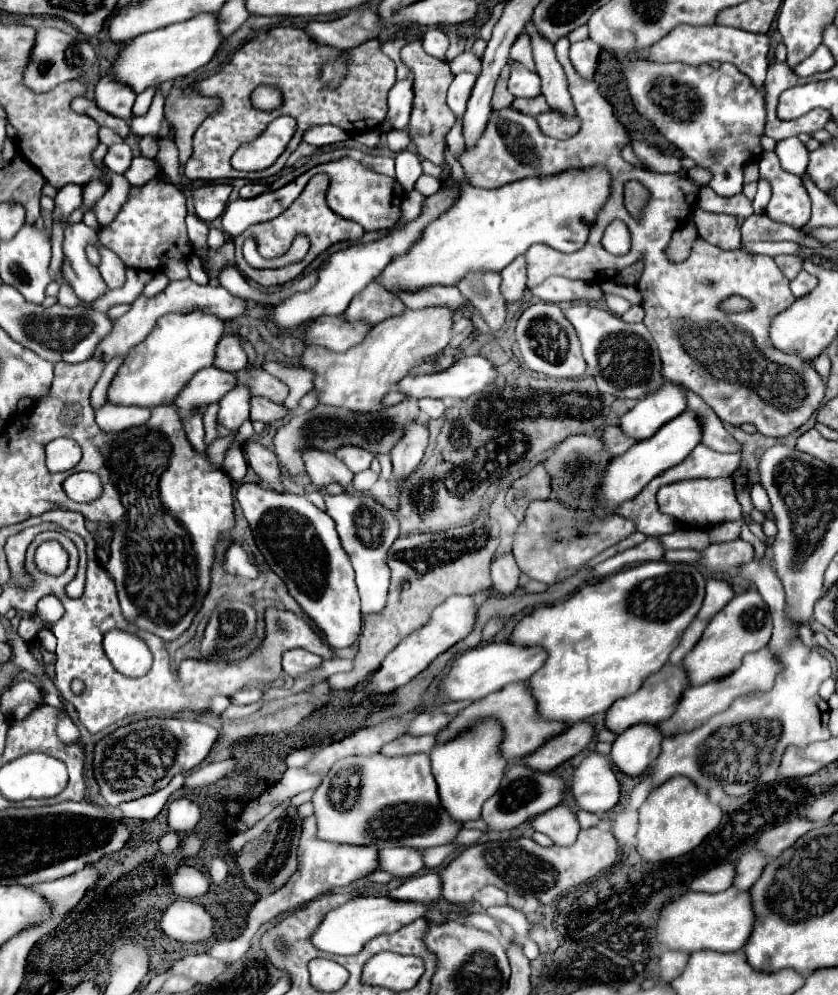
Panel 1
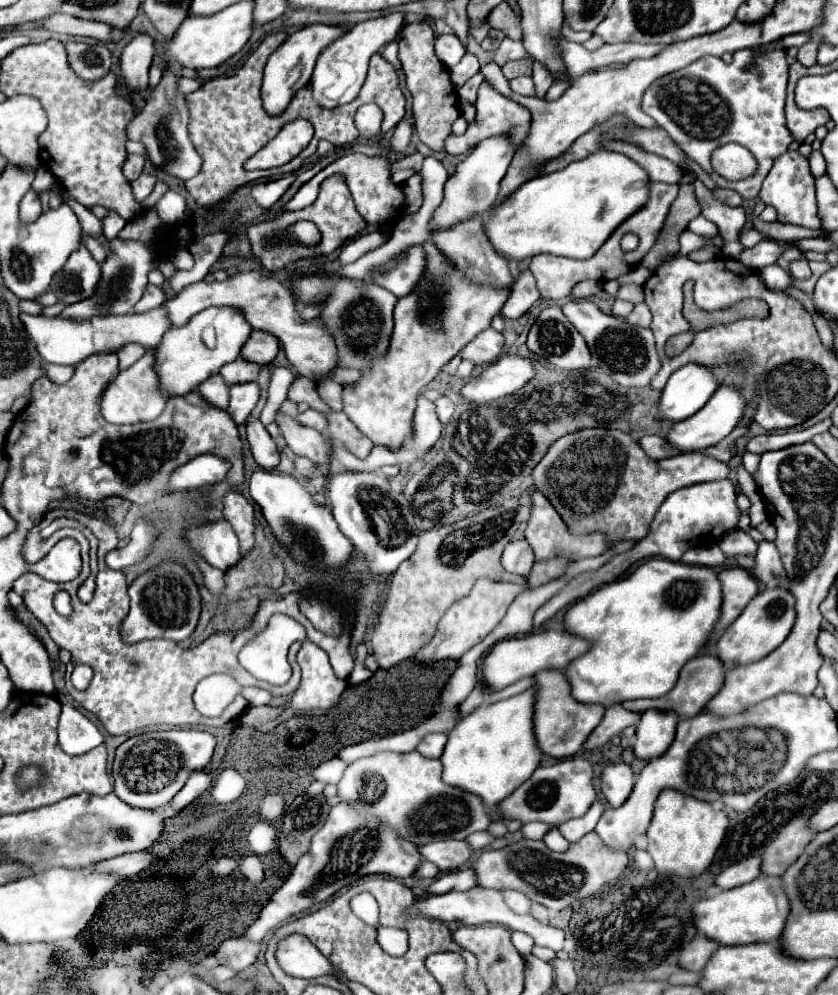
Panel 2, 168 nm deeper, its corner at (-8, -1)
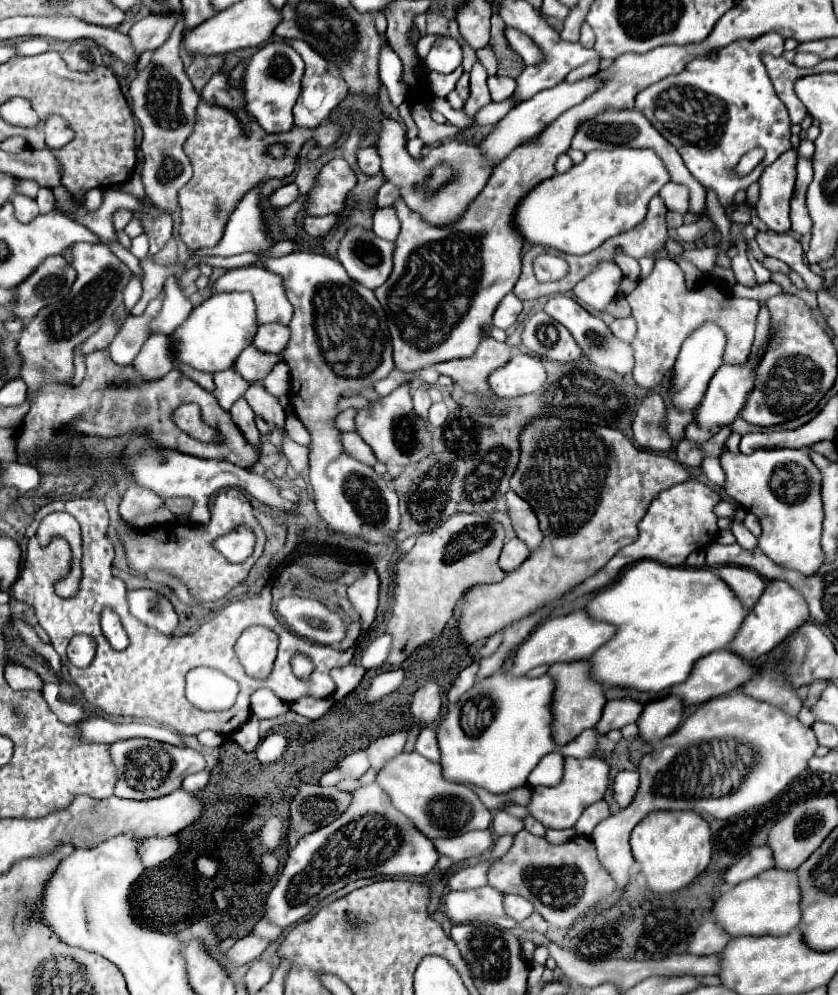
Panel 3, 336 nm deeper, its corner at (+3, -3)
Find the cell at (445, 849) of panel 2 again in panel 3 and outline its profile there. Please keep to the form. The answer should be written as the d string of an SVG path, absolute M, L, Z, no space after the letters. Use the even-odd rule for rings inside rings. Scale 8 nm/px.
M490 829L468 831L456 837L448 837L448 839L436 839L434 843L440 855L448 855L454 863L458 863L462 859L478 857L484 851L488 851L494 845L494 835Z

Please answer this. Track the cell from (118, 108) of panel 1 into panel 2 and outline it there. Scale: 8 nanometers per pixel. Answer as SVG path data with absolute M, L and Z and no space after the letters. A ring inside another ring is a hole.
M137 35L121 55L121 85L127 93L145 91L149 85L149 67L155 55L153 39L149 35Z

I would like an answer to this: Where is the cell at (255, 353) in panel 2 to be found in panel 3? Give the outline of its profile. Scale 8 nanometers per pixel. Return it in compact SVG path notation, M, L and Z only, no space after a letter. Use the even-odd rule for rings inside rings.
M270 323L260 325L252 345L266 353L282 353L288 341L290 341L290 327L282 323Z

